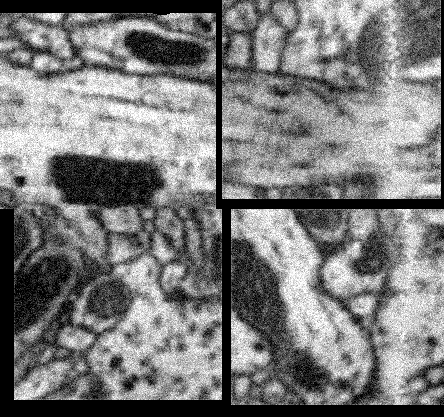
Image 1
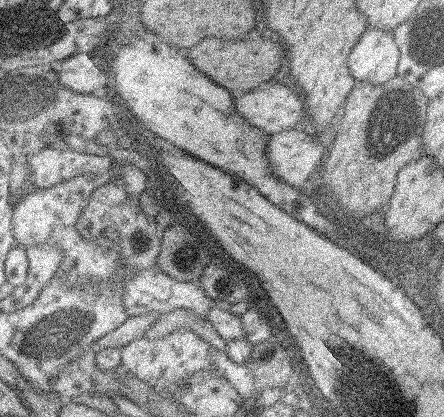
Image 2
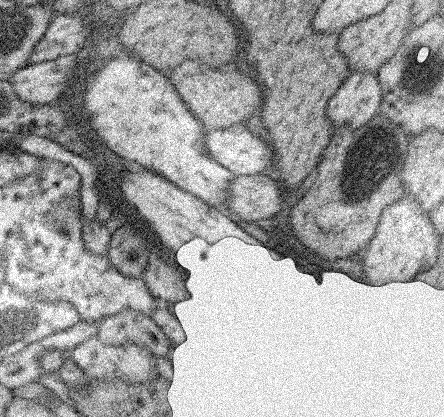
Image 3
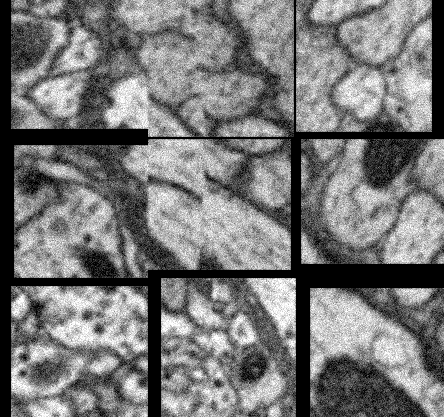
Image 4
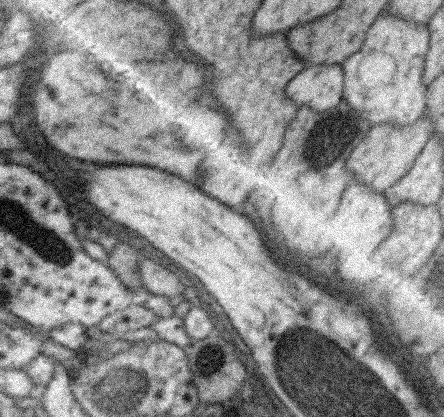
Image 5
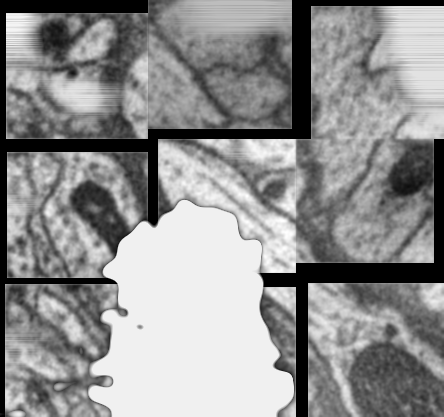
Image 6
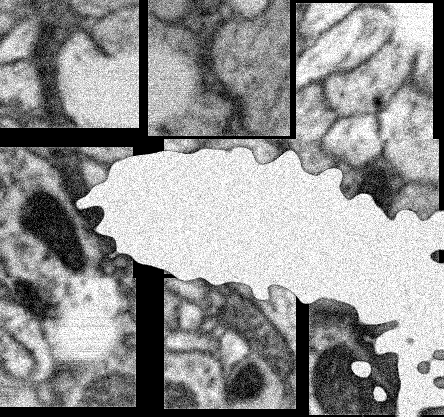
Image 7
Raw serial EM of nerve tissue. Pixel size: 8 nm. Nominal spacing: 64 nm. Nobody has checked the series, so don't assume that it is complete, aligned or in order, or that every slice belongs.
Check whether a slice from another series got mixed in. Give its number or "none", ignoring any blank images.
1

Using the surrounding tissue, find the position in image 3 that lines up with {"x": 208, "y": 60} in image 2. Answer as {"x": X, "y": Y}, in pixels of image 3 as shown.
{"x": 194, "y": 86}

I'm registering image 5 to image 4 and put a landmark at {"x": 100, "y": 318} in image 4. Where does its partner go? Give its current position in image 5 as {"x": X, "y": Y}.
{"x": 61, "y": 292}

